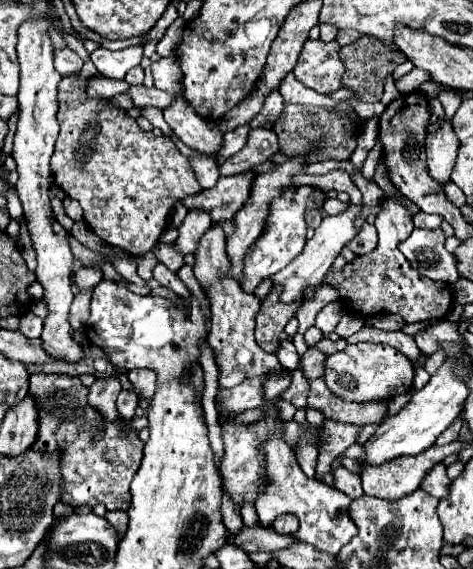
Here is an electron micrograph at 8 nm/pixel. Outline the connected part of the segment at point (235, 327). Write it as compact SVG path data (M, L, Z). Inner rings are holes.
M213 224L201 238L199 250L195 250L195 278L205 288L211 300L211 332L207 336L207 342L215 350L215 360L219 366L219 384L225 388L231 388L245 378L263 376L267 370L275 370L275 366L281 366L277 356L261 350L253 338L255 316L261 308L259 298L245 294L239 282L235 282L229 272L231 264L225 254L225 238L219 226Z

